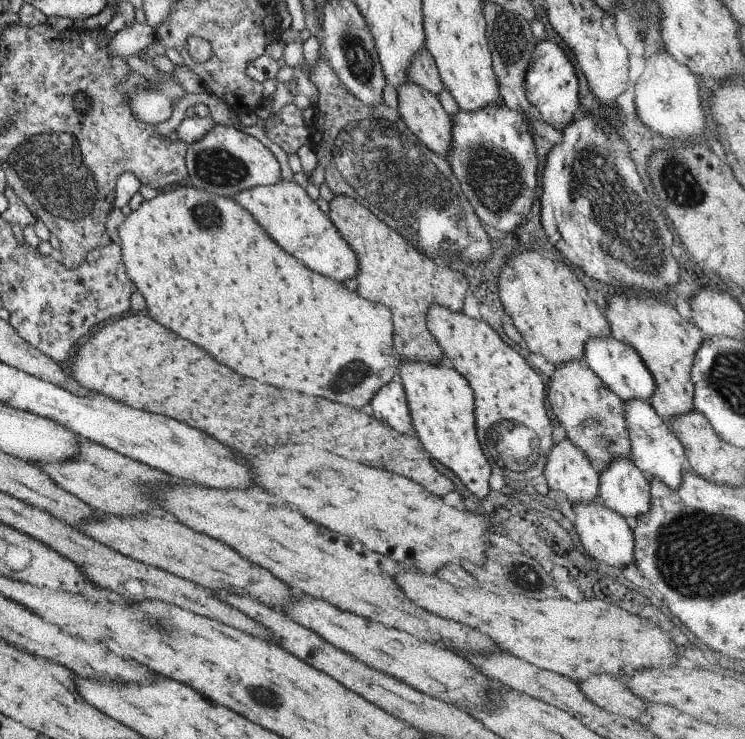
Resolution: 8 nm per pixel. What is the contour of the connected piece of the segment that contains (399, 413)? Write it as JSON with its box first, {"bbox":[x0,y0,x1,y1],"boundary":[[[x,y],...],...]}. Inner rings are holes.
{"bbox":[371,381,414,434],"boundary":[[[389,381],[371,397],[372,416],[401,434],[414,434],[402,384]]]}

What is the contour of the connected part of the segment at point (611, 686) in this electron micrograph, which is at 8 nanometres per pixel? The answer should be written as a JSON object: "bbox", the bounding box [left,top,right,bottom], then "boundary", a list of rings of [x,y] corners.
{"bbox":[578,675,648,718],"boundary":[[[589,675],[578,683],[579,690],[590,703],[599,708],[625,718],[637,718],[644,715],[648,702],[633,695],[627,682],[611,675]]]}

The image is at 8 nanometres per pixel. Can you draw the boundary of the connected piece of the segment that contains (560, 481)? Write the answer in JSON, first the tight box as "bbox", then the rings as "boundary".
{"bbox":[543,437,598,506],"boundary":[[[567,437],[546,452],[543,476],[548,488],[563,492],[571,506],[597,498],[598,472]]]}

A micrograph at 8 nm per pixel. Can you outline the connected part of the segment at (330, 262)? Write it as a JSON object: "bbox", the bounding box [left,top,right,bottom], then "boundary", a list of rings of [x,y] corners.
{"bbox":[233,179,358,283],"boundary":[[[280,179],[272,185],[257,185],[242,190],[233,199],[285,252],[304,264],[304,267],[340,283],[356,276],[358,258],[355,252],[301,186]]]}

